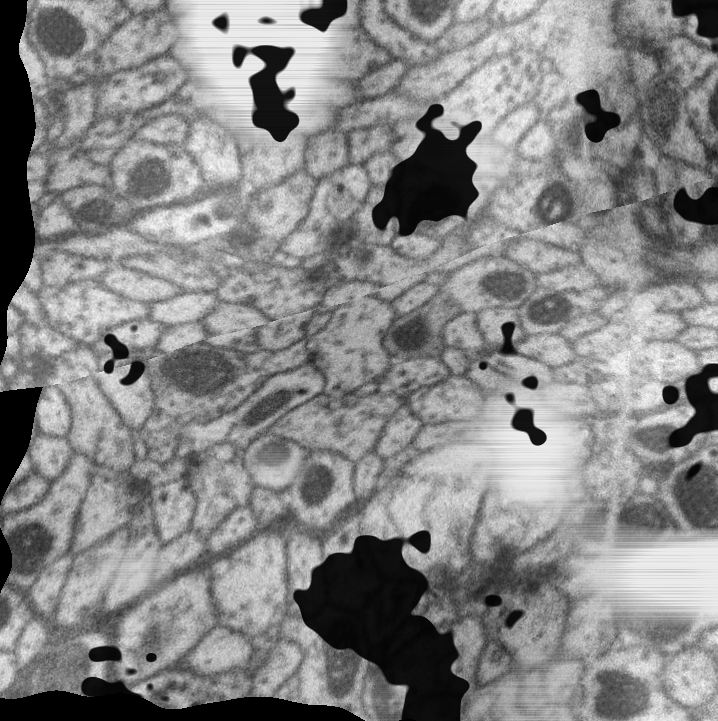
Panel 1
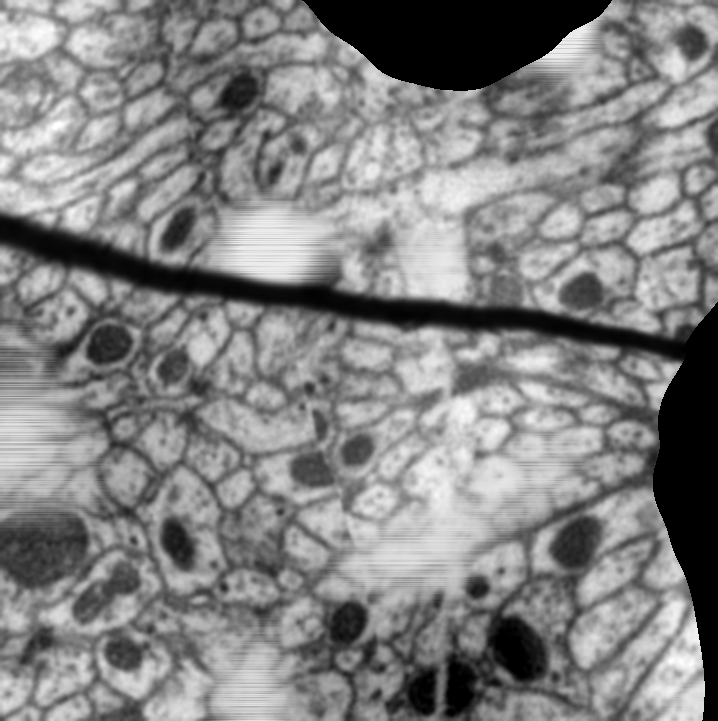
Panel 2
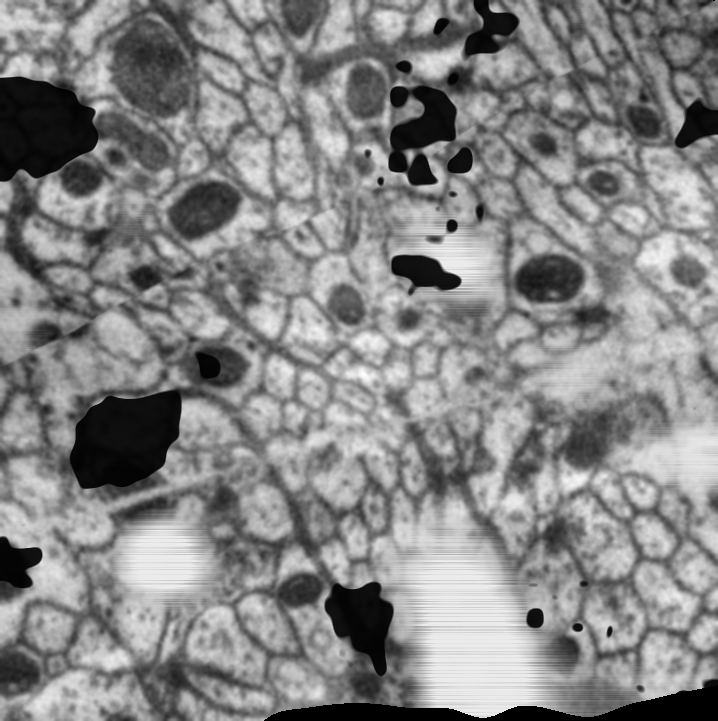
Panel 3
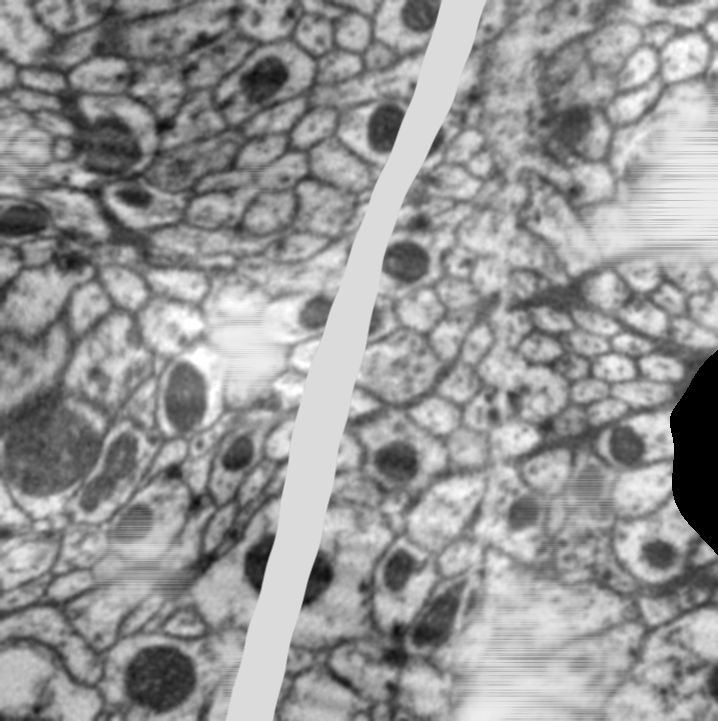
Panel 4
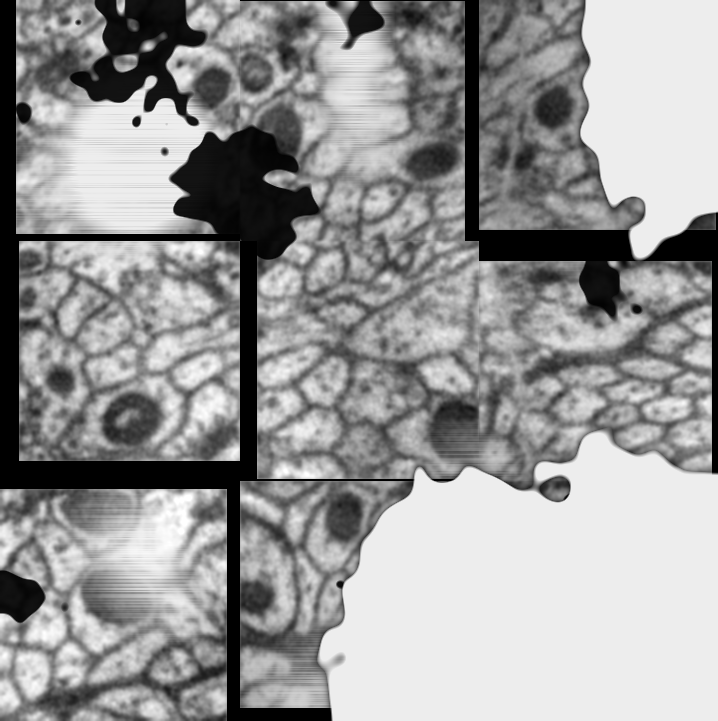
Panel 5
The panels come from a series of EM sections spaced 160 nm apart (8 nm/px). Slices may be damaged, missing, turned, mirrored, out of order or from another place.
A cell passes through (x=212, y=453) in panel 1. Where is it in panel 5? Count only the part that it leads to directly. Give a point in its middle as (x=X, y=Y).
(x=182, y=617)

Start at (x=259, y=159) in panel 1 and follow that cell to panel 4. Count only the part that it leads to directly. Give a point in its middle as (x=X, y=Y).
(x=179, y=166)

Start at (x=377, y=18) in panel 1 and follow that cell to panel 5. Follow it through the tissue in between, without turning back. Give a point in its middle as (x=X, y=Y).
(x=254, y=76)

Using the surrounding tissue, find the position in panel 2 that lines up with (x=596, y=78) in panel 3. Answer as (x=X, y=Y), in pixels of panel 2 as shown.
(x=178, y=184)

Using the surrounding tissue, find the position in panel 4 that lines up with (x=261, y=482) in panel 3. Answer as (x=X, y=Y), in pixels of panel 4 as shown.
(x=518, y=470)

